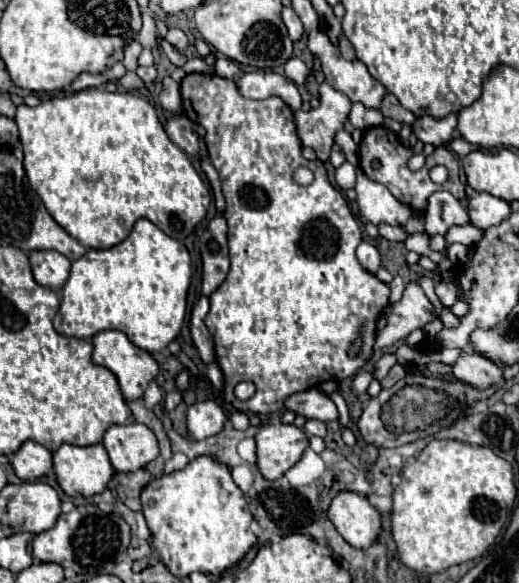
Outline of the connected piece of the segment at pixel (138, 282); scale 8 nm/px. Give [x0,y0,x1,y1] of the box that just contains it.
[58,219,192,353]

